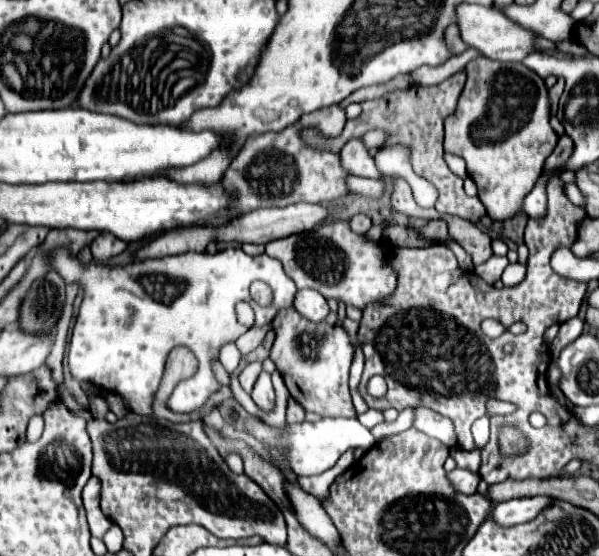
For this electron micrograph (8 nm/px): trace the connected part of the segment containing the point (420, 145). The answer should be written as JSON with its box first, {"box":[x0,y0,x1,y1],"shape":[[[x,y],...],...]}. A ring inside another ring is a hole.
{"box":[336,69,486,221],"shape":[[[466,69],[454,73],[450,79],[442,81],[440,85],[434,87],[420,87],[420,85],[412,85],[404,91],[394,91],[388,93],[380,99],[372,99],[372,101],[364,101],[362,103],[362,115],[356,119],[350,119],[342,131],[342,135],[336,139],[336,151],[344,145],[344,141],[348,141],[350,137],[360,137],[370,129],[386,129],[392,135],[392,139],[388,141],[388,145],[392,143],[404,143],[410,145],[412,149],[412,167],[416,171],[416,175],[424,177],[426,181],[430,181],[436,189],[438,189],[438,201],[436,201],[436,211],[438,213],[448,213],[448,215],[460,215],[464,219],[470,221],[478,221],[486,209],[480,203],[480,199],[472,199],[464,193],[462,189],[462,179],[456,177],[446,161],[444,161],[444,149],[442,149],[442,141],[444,141],[444,119],[448,115],[454,113],[458,97],[464,89],[464,81],[466,81]]]}

